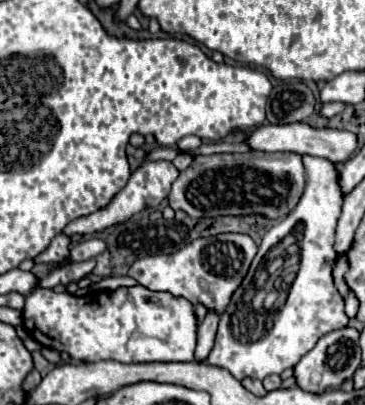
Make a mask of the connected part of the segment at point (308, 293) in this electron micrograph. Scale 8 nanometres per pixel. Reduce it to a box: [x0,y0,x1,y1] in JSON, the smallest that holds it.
[207,155,349,381]

